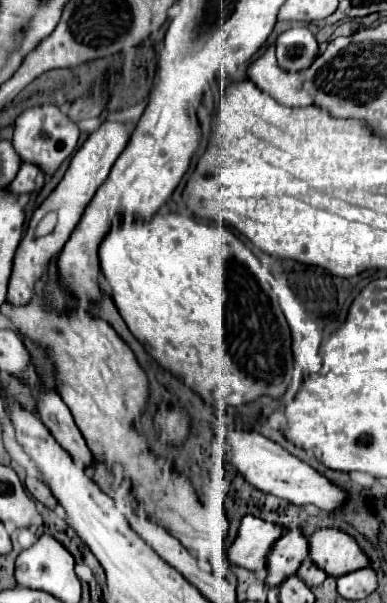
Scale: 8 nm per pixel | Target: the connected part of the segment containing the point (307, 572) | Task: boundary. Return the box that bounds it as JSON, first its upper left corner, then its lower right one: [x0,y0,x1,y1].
[297,558,327,586]

